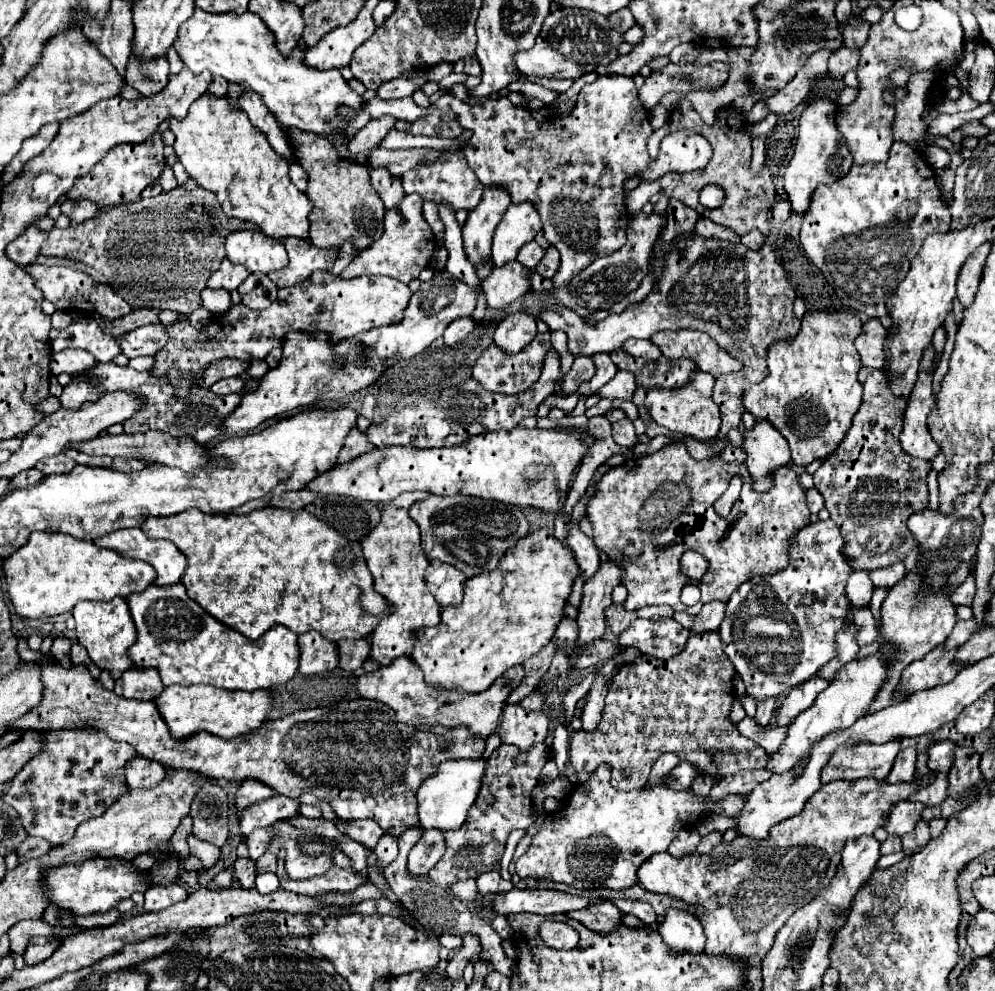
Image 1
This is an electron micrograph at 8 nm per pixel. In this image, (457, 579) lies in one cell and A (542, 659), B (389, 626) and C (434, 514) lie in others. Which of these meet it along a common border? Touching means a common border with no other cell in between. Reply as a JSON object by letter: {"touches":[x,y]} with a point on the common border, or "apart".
{"A":"apart","B":{"touches":[427,586]},"C":{"touches":[451,565]}}

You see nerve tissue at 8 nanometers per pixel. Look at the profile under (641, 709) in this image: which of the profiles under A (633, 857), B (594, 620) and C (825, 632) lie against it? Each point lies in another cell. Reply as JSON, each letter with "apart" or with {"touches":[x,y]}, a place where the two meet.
{"A":{"touches":[611,779]},"B":"apart","C":{"touches":[726,652]}}

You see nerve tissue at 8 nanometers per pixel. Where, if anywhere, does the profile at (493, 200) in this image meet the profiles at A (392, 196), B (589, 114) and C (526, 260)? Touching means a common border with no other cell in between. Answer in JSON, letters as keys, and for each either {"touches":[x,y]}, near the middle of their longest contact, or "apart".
{"A":"apart","B":{"touches":[501,187]},"C":"apart"}

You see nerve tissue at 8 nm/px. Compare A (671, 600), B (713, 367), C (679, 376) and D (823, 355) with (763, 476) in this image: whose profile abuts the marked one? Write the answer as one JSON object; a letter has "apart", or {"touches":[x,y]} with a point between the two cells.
{"A":{"touches":[772,487]},"B":"apart","C":"apart","D":{"touches":[780,434]}}

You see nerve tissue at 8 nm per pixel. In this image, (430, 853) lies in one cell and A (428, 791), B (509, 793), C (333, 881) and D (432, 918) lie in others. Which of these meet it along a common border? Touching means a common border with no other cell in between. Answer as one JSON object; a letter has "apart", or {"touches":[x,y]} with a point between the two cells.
{"A":{"touches":[434,830]},"B":{"touches":[440,857]},"C":"apart","D":{"touches":[406,860]}}

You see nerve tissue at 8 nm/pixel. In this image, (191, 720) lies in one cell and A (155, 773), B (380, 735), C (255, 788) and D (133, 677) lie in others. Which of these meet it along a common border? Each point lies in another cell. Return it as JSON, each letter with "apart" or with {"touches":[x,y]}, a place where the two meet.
{"A":"apart","B":{"touches":[200,731]},"C":"apart","D":{"touches":[159,694]}}

